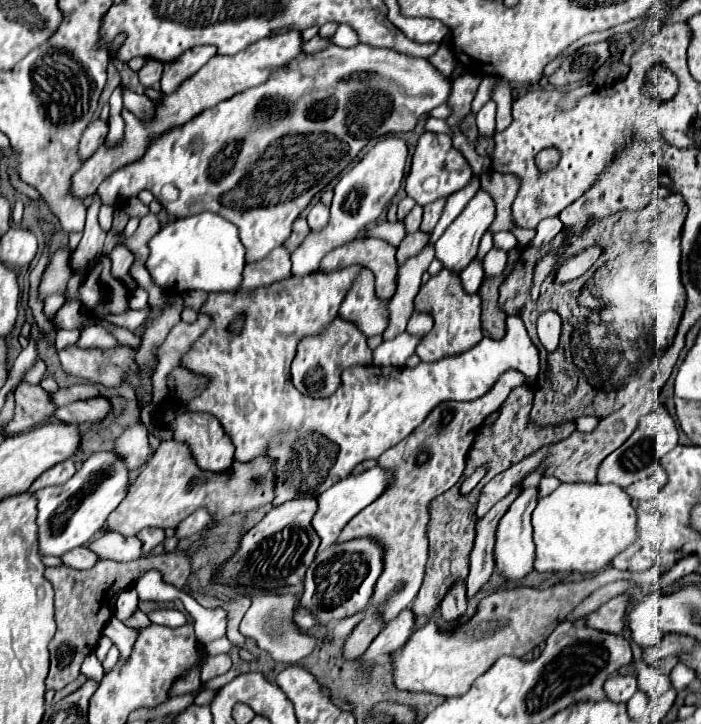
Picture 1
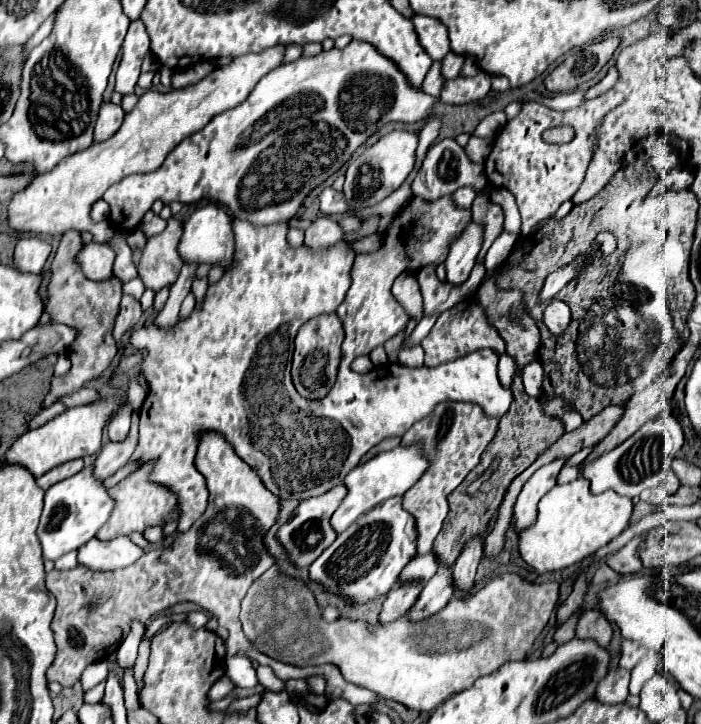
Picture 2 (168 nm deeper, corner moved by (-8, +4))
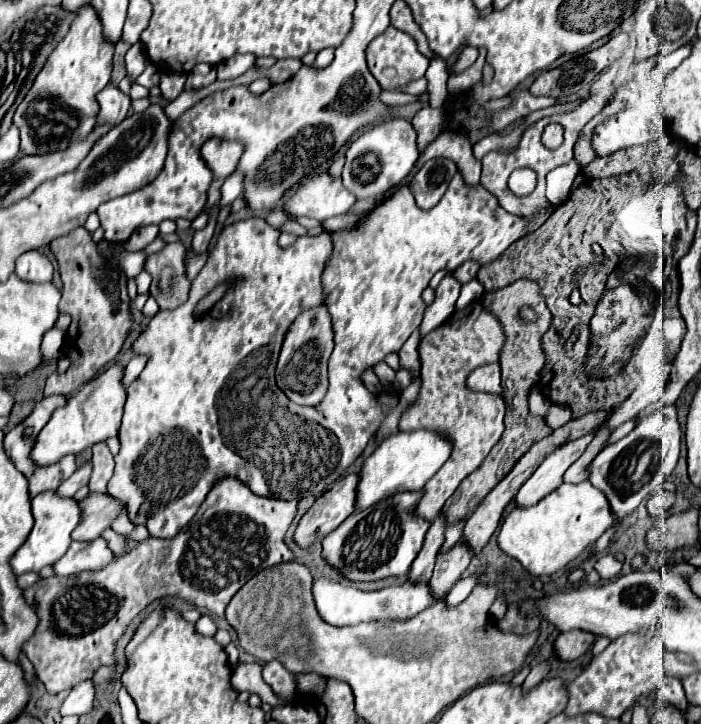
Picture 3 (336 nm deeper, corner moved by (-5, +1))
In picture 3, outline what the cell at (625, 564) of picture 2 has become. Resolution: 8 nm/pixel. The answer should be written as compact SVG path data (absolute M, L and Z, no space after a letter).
M604 555L604 557L600 557L600 559L596 561L594 569L598 571L598 575L600 575L604 581L608 581L608 579L614 579L614 577L620 573L622 563L618 563L612 555Z

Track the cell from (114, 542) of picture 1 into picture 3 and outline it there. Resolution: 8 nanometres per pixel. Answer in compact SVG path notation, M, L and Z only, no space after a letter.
M94 539L94 541L84 541L84 543L72 541L64 557L60 557L60 561L52 565L52 569L54 569L54 575L66 577L66 575L82 573L82 571L102 569L104 565L112 561L114 561L114 555L108 549L104 539Z

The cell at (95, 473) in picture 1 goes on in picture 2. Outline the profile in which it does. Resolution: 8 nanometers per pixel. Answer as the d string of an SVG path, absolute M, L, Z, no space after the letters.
M87 466L79 474L51 486L45 494L45 508L41 524L37 528L43 558L57 560L63 554L87 544L97 534L97 530L107 522L113 508L115 500L107 494L107 486L103 484L103 480L95 478L93 466Z

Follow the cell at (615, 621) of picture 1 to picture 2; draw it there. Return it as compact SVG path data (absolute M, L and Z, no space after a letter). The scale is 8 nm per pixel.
M585 610L579 620L575 636L593 638L601 646L609 646L609 642L613 638L613 626L611 626L611 622L607 622L607 618L603 618L603 614L599 614L599 610Z

